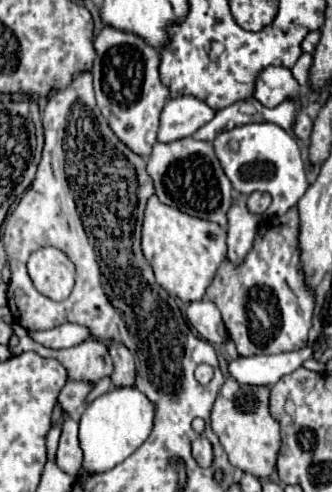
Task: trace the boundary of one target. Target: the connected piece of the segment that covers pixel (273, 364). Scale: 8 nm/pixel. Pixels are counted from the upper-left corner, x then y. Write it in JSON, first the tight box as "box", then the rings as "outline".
{"box":[228,347,314,385],"outline":[[[304,347],[278,355],[236,357],[228,363],[228,375],[242,385],[274,385],[280,377],[296,371],[312,353],[314,347]]]}

